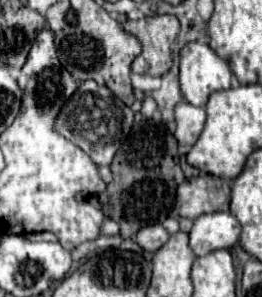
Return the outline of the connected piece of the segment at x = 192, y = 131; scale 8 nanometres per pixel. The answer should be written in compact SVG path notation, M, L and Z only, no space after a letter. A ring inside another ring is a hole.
M182 100L178 106L176 106L176 140L180 146L192 146L202 128L204 128L204 122L206 122L206 110L204 108L198 108L198 106L192 106L190 102Z

